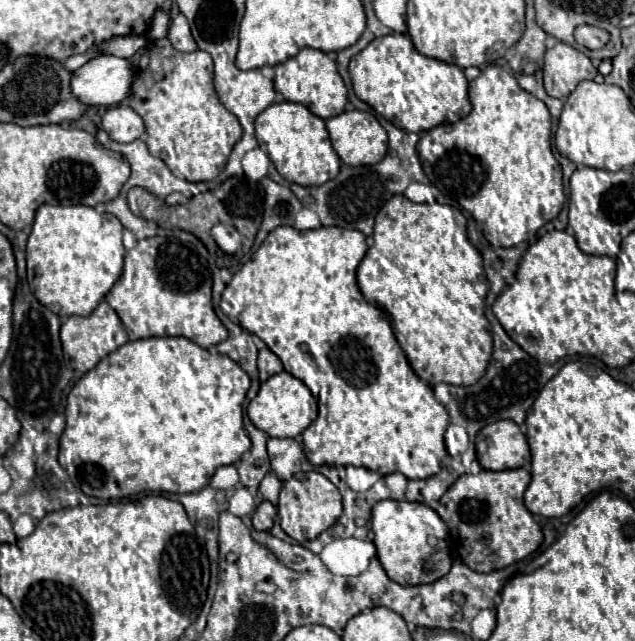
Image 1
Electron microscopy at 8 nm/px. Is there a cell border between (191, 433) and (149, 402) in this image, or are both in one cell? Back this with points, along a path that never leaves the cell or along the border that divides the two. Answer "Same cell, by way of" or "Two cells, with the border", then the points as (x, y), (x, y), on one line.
Same cell, by way of (189, 435), (181, 433), (151, 430)

